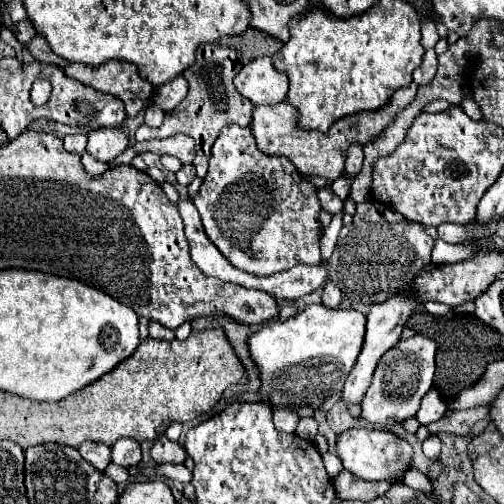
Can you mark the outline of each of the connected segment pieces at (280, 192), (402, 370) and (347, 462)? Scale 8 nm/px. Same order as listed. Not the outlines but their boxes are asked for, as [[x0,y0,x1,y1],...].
[[193,125,319,275],[361,335,437,425],[337,429,413,481]]

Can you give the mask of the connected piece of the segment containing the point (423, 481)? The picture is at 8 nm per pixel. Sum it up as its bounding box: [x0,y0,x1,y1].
[403,465,431,491]

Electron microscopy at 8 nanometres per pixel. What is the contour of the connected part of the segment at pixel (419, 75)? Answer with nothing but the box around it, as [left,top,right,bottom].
[413,49,437,85]

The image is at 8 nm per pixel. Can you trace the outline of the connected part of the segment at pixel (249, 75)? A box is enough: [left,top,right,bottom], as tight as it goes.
[235,57,289,105]

